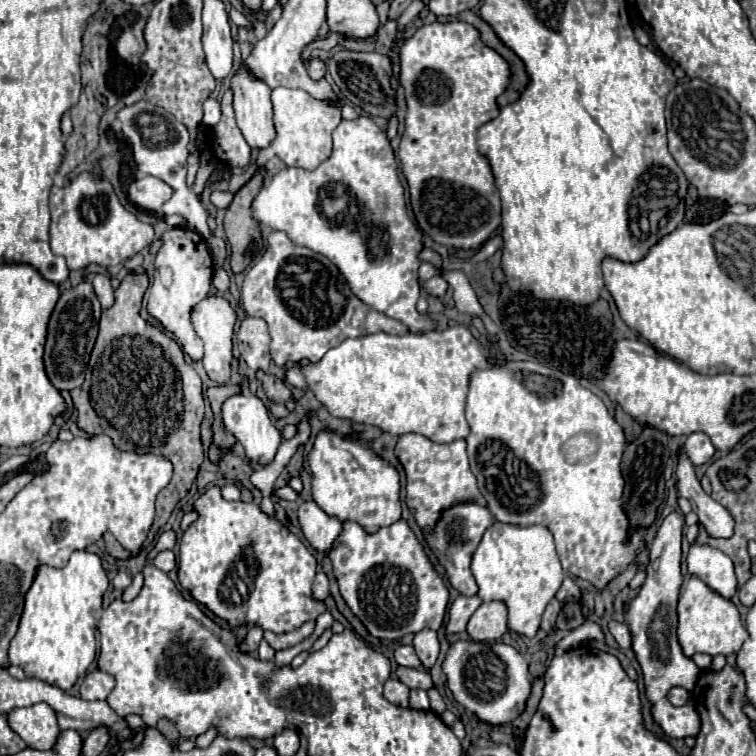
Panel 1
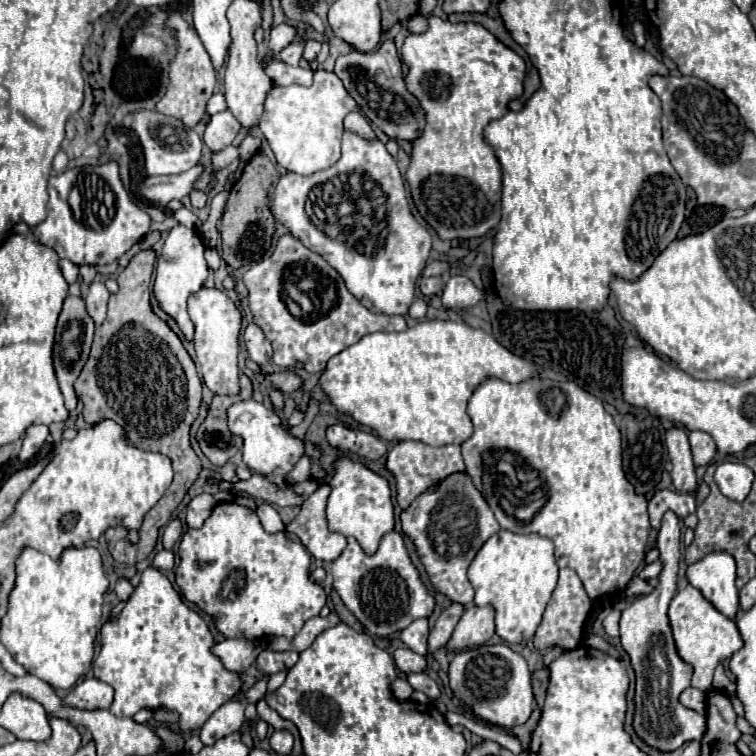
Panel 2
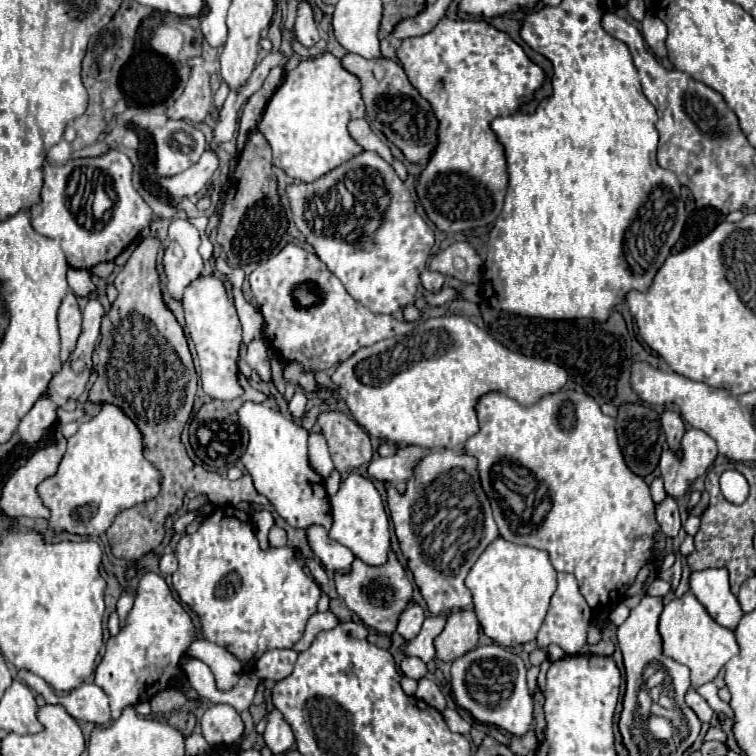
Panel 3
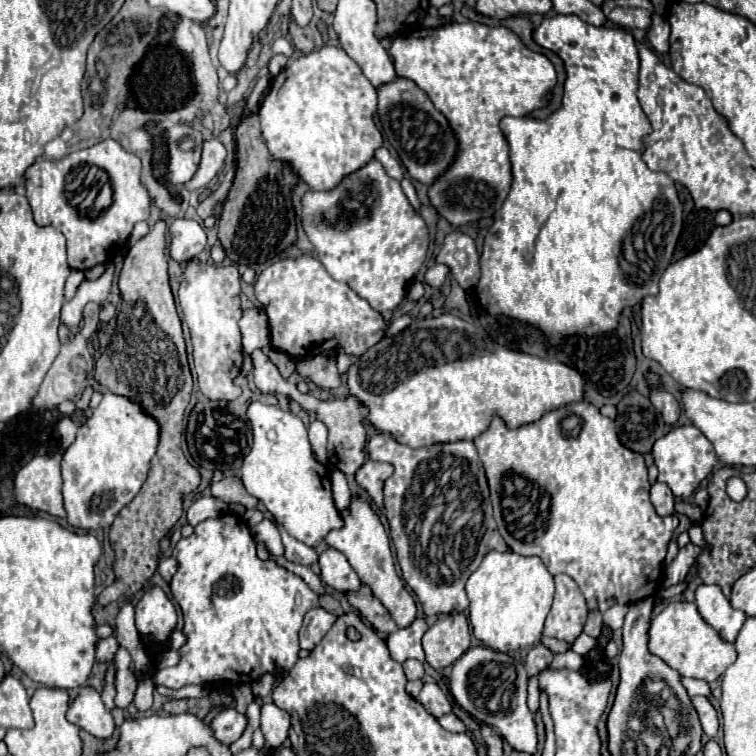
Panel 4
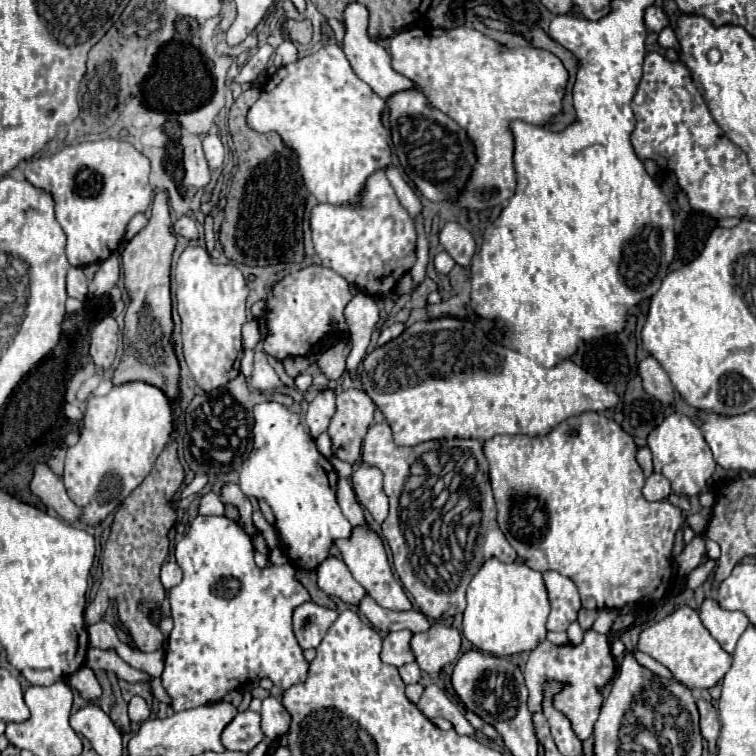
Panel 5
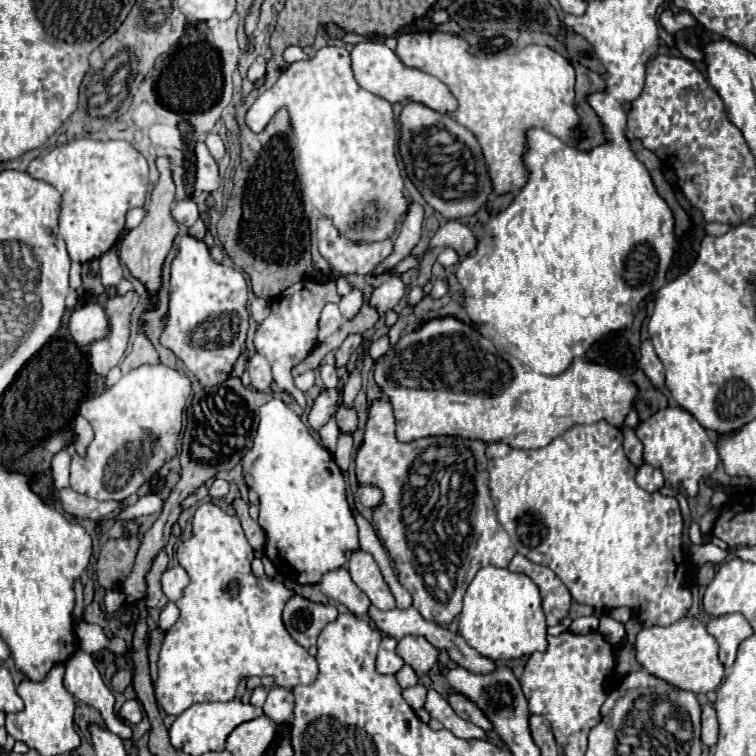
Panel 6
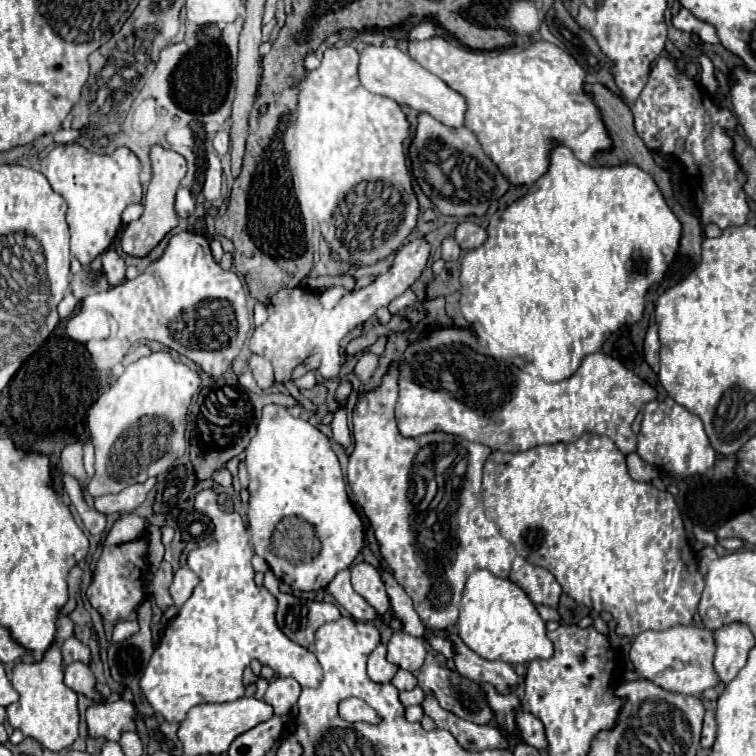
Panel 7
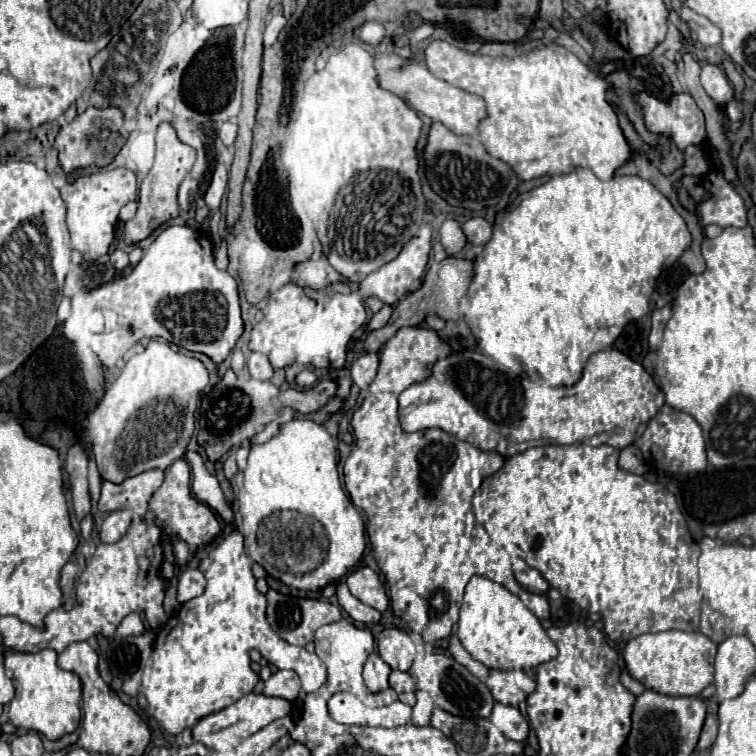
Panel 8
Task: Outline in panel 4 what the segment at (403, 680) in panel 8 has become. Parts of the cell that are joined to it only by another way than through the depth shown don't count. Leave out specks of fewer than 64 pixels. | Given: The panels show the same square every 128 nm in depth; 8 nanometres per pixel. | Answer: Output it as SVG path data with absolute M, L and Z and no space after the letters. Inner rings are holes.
M406 660L404 662L404 674L408 680L420 680L424 676L424 666L418 660Z

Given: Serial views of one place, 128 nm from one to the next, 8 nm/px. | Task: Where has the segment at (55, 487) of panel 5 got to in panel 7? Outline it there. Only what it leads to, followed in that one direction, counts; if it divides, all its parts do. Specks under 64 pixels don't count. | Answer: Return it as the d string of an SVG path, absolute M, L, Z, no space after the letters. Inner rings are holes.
M148 478L142 484L132 484L128 488L124 488L118 494L108 494L108 496L100 496L94 502L94 508L102 514L114 514L114 512L132 512L136 510L148 496L148 492L154 488L156 478Z

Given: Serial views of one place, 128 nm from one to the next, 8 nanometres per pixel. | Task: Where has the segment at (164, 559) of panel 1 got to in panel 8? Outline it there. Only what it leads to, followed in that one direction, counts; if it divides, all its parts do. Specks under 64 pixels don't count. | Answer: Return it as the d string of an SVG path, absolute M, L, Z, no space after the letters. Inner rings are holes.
M194 568L194 570L186 570L180 580L178 580L178 600L180 602L188 602L196 596L200 596L200 592L204 592L204 574Z

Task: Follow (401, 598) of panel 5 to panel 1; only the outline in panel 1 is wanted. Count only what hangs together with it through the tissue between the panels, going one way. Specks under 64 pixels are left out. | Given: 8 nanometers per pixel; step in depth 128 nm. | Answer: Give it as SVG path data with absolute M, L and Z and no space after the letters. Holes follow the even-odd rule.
M320 432L314 440L308 464L314 478L314 502L328 512L328 516L336 516L340 522L356 522L368 534L400 520L400 476L396 468L378 458L368 446L354 442L354 438ZM424 628L420 632L414 634L414 640L412 640L412 646L418 654L418 658L422 660L422 664L426 668L432 668L432 664L436 662L438 658L438 652L440 652L440 644L438 644L438 636L436 632Z

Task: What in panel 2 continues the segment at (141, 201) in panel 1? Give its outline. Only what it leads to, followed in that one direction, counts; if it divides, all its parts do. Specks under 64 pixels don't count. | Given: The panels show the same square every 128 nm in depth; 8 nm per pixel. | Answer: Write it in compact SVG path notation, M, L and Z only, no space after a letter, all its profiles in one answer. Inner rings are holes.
M196 164L194 168L178 176L148 176L140 184L140 194L156 206L168 206L168 202L182 200L184 196L188 196L202 172L204 166Z

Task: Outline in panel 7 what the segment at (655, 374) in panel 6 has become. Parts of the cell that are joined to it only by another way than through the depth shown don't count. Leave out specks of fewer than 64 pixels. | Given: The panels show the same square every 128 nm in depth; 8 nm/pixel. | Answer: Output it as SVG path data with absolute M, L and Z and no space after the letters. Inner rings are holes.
M650 324L648 334L646 334L646 342L644 342L644 358L654 372L658 372L658 354L660 354L658 328L656 328L656 324Z

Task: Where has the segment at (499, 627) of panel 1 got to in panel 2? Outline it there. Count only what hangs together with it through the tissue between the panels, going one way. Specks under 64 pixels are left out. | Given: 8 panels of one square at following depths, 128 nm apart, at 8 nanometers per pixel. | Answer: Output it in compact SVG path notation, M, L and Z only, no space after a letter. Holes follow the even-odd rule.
M468 606L458 620L452 638L446 644L448 652L460 652L466 648L482 646L494 636L494 610Z

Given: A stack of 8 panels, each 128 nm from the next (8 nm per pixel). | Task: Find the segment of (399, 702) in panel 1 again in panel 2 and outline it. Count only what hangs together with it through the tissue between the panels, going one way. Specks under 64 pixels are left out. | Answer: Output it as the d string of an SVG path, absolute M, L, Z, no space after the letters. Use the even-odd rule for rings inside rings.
M398 678L398 680L392 682L392 692L394 692L394 698L396 698L396 700L404 702L404 700L410 700L414 688L412 688L404 678Z

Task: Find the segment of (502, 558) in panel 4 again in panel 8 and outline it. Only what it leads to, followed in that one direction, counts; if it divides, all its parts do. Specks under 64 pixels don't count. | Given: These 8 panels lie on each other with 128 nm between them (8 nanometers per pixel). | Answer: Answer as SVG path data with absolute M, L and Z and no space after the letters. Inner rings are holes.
M474 576L466 586L456 634L468 654L490 670L528 672L556 658L558 652L540 620L522 604L522 600L510 594L504 586L482 576Z

